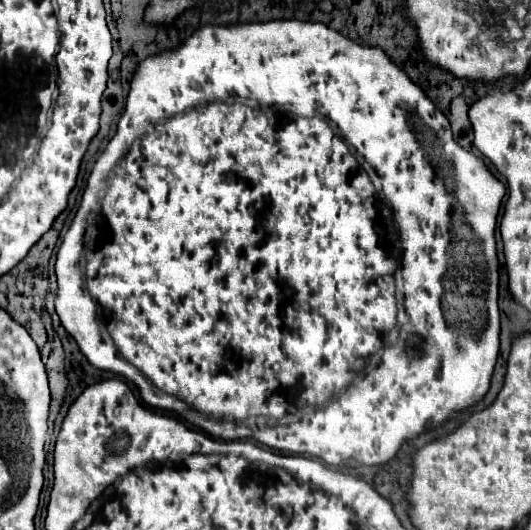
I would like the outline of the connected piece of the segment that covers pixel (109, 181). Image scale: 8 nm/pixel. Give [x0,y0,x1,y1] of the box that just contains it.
[55,20,505,466]

